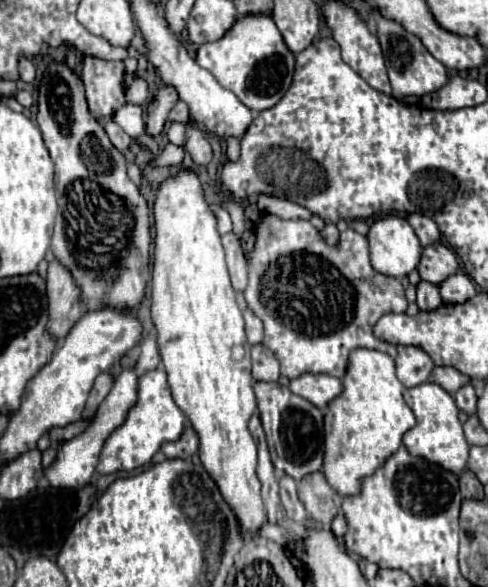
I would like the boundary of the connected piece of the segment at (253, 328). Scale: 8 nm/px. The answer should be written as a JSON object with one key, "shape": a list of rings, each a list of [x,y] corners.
{"shape":[[[244,310],[244,330],[246,330],[246,338],[248,338],[248,344],[254,346],[258,342],[262,342],[262,336],[264,336],[264,330],[262,330],[262,320],[258,316],[254,316],[250,310]]]}

